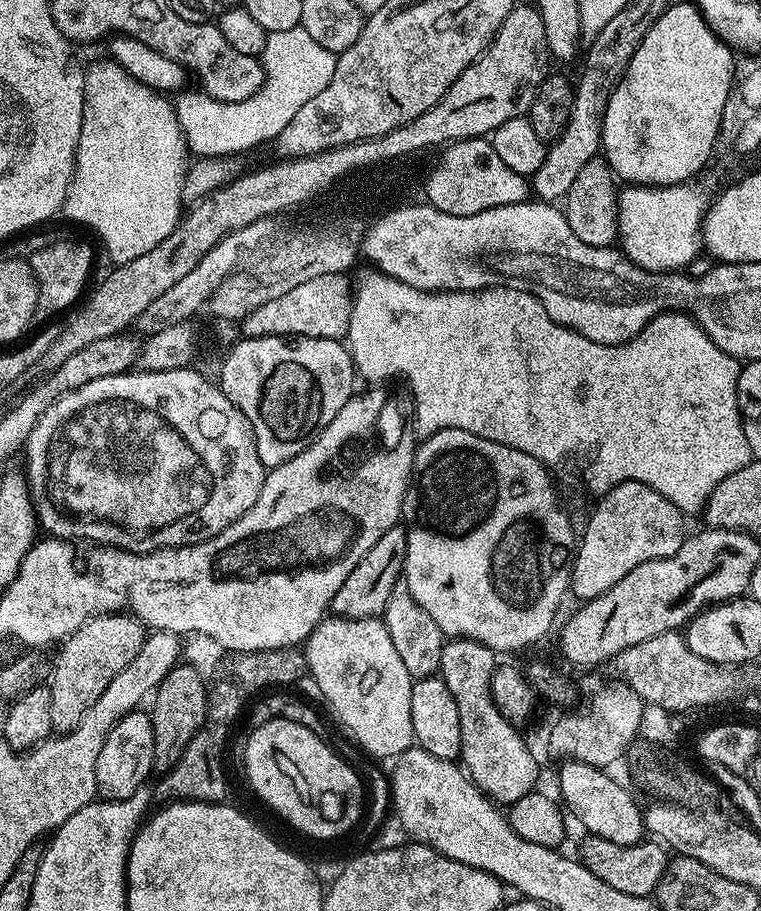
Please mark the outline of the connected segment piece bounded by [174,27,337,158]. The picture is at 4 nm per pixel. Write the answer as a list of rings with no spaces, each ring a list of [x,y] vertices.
[[[302,27],[269,32],[262,57],[264,84],[250,98],[240,102],[222,102],[199,90],[184,90],[175,97],[176,117],[189,153],[200,158],[233,158],[259,144],[268,144],[271,140],[273,143],[284,133],[290,118],[294,118],[294,114],[298,114],[314,94],[322,94],[322,90],[330,86],[336,58],[337,53],[318,46],[318,42],[314,42]]]

